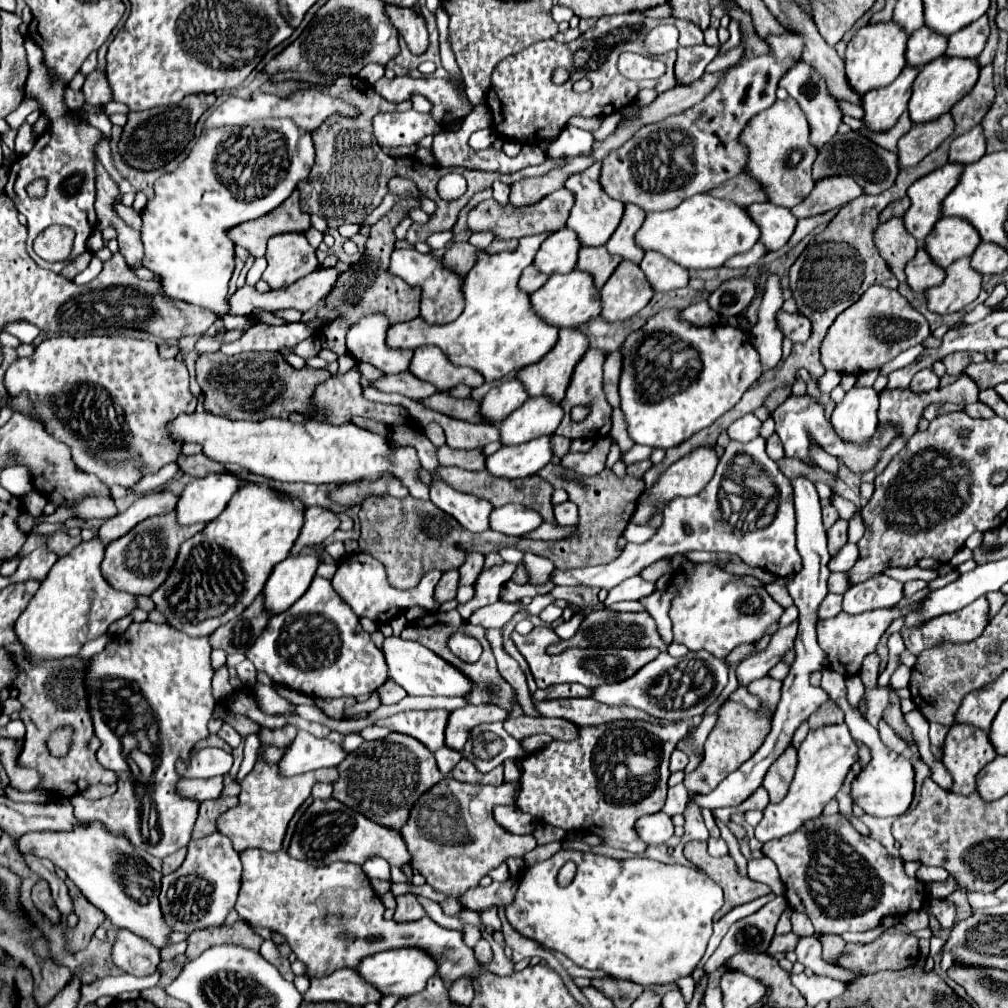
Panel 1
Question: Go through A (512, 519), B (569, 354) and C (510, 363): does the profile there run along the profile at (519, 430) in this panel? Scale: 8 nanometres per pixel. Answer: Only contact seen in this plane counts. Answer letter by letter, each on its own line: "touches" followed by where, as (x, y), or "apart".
A: apart
B: touches (546, 395)
C: apart

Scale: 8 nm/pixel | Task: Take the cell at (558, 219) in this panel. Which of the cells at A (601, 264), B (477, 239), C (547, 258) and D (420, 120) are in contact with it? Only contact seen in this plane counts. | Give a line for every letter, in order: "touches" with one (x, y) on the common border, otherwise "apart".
A: apart
B: touches (486, 229)
C: touches (558, 230)
D: apart

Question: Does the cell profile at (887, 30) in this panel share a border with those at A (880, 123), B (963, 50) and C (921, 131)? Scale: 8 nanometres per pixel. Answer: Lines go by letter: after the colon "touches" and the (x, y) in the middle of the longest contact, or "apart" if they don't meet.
A: touches (886, 85)
B: apart
C: apart

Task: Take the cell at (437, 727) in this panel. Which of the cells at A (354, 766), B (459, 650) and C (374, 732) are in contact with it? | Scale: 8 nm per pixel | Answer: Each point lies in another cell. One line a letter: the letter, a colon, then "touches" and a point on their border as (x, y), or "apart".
A: touches (415, 738)
B: apart
C: touches (383, 726)

